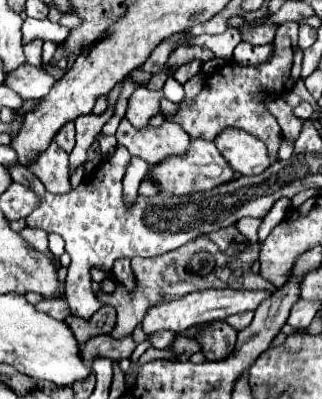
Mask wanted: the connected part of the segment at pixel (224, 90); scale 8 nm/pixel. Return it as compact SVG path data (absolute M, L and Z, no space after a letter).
M286 22L278 30L278 38L274 42L274 56L258 66L240 66L236 62L224 64L220 70L216 70L204 84L202 94L196 98L194 106L180 108L176 116L166 116L168 120L174 120L180 124L190 138L204 138L214 140L214 136L220 132L220 128L226 128L230 124L236 124L236 128L246 130L248 134L256 136L258 140L264 140L268 155L272 162L278 158L278 148L282 140L282 130L272 114L266 112L266 108L250 96L250 92L260 94L264 98L264 92L276 92L278 88L290 90L294 82L300 78L300 66L302 66L302 50L298 48L298 24Z

